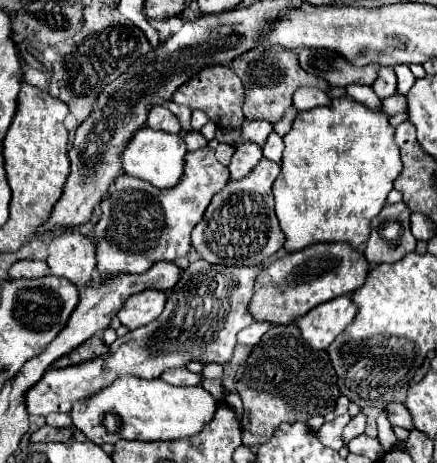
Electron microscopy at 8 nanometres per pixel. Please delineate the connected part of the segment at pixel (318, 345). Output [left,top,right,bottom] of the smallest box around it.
[297,295,357,349]

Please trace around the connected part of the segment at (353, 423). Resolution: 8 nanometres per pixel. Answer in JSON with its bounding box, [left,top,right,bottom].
[343,413,367,443]

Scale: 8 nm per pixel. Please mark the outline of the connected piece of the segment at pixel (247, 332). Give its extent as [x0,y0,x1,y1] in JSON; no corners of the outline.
[237,321,271,345]

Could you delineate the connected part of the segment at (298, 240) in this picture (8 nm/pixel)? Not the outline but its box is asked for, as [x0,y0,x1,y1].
[273,95,401,251]

